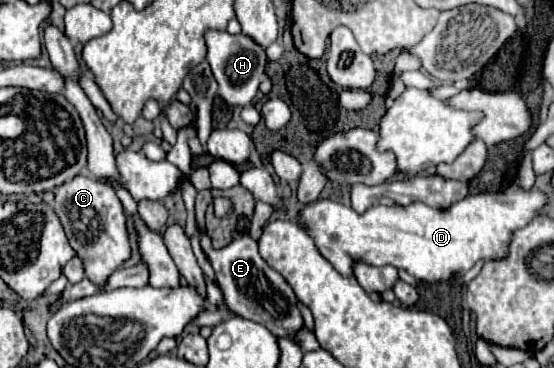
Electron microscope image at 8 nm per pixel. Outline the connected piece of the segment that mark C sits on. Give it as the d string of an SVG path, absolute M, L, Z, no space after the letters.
M77 174L63 186L55 188L53 208L65 228L71 248L85 264L85 276L97 284L103 284L107 276L113 274L115 268L131 254L125 232L127 216L121 208L115 190L89 174Z

